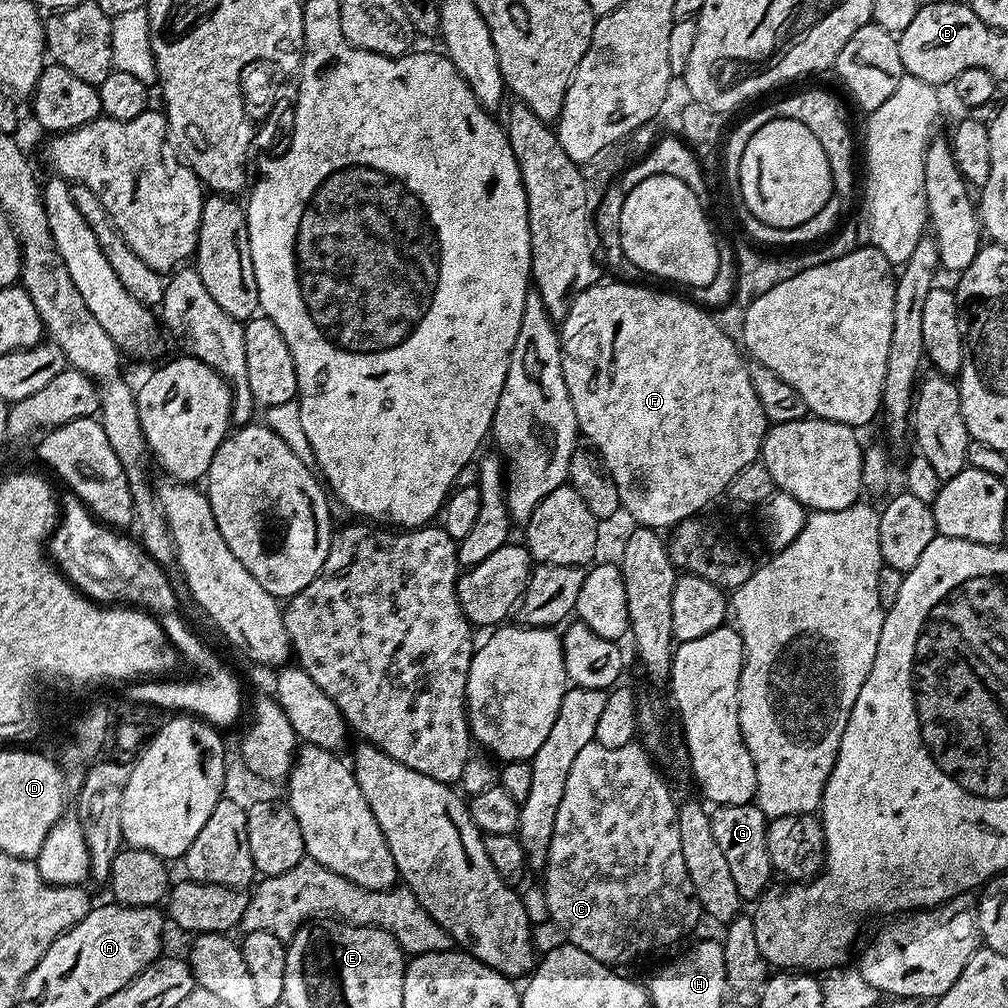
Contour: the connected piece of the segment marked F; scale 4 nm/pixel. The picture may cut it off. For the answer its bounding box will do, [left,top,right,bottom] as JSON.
[560,282,769,530]

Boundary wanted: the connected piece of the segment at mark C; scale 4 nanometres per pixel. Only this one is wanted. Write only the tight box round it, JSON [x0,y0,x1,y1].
[542,742,702,966]

